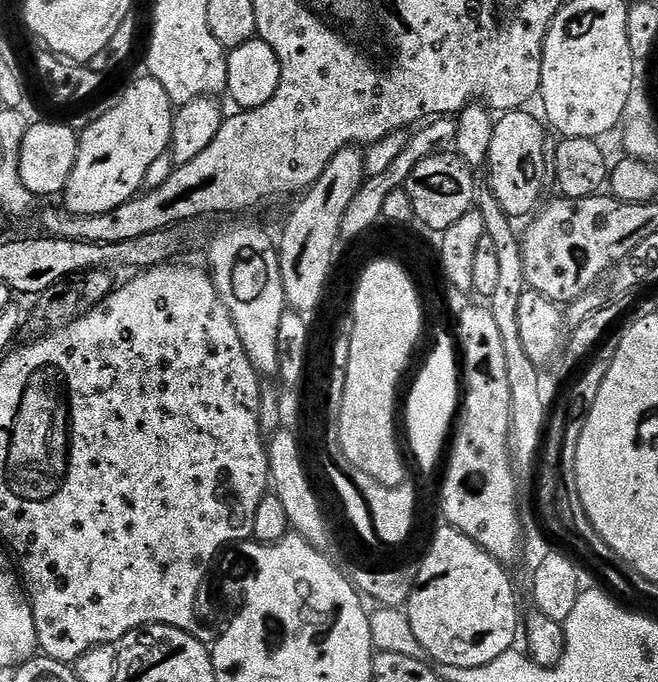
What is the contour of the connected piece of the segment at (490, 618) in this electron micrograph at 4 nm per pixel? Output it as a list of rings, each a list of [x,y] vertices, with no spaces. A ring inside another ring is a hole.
[[[443,527],[437,530],[424,565],[419,565],[416,586],[406,605],[410,630],[437,665],[486,666],[498,654],[513,651],[516,636],[518,640],[522,612],[520,616],[516,609],[516,592],[501,561],[457,528]]]

